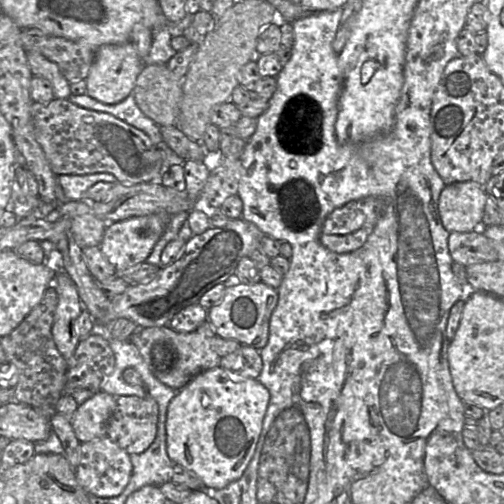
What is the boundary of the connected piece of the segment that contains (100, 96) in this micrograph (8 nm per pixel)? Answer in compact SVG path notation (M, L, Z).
M130 40L123 44L102 45L96 51L86 78L86 93L104 104L119 103L132 93L137 77L144 65Z

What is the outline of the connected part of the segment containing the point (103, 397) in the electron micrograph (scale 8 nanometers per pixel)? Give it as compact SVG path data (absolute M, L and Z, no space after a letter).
M98 391L78 406L70 421L80 443L107 435L107 423L115 411L116 400L117 397Z

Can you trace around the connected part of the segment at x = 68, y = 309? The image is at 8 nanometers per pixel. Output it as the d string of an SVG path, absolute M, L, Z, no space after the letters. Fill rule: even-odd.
M64 270L56 272L52 286L54 286L58 295L52 336L58 351L69 367L80 341L76 332L76 320L84 306L74 283Z

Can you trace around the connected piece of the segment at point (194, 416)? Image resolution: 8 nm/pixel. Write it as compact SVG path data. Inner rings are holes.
M221 366L199 373L193 377L182 389L180 389L169 403L166 420L166 445L169 458L176 465L180 465L194 472L203 481L205 486L204 490L219 490L225 488L231 482L238 480L243 475L251 459L253 458L262 431L263 420L269 405L269 401L270 392L258 379L241 376L237 373L224 369Z

